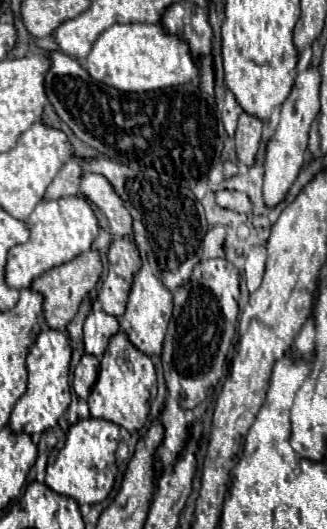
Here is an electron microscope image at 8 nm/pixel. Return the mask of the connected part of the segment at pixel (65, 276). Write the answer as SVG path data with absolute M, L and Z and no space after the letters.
M89 250L89 252L79 254L71 262L65 262L65 264L53 268L53 270L41 274L39 278L35 278L31 288L45 296L45 320L47 320L47 324L51 328L67 328L71 318L77 314L79 304L95 288L95 284L99 282L101 274L103 274L101 254L97 250Z

